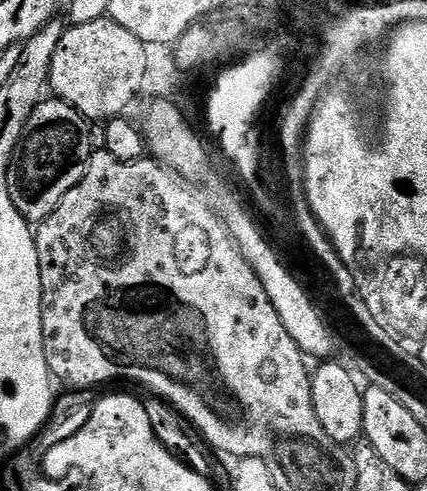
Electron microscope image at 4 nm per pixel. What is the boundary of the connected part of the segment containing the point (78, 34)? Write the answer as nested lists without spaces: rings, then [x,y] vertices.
[[[108,16],[92,23],[69,25],[58,40],[47,85],[59,101],[68,102],[85,119],[119,118],[135,100],[136,93],[145,89],[149,75],[144,44],[138,36],[134,36],[134,32],[126,32],[122,24]]]

